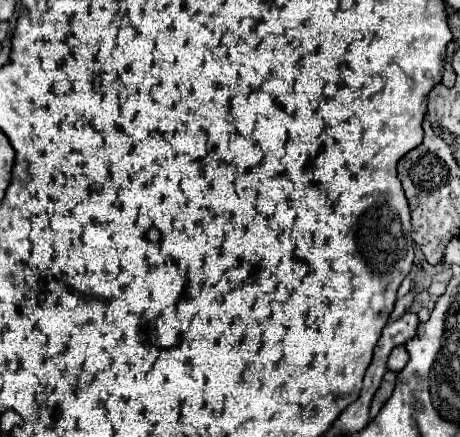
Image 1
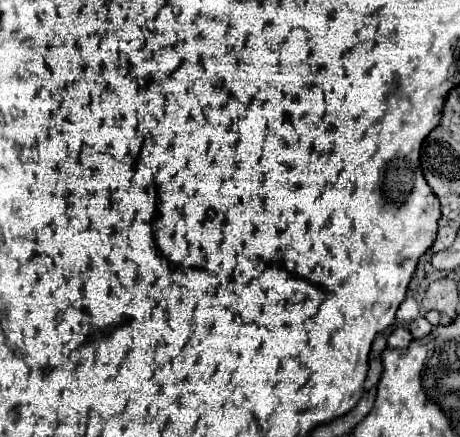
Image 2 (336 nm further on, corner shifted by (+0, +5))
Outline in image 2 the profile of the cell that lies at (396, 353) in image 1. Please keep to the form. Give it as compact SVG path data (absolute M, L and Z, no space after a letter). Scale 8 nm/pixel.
M398 325L390 335L388 335L388 347L408 347L412 341L410 331L404 325Z

